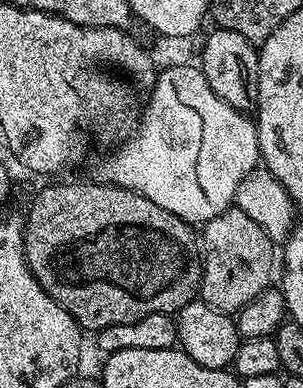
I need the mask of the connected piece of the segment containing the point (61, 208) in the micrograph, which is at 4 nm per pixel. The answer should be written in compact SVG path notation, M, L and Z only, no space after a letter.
M96 181L97 183L57 183L54 187L45 187L33 199L33 204L29 207L29 219L23 223L23 242L25 245L25 260L29 266L29 272L39 281L39 285L53 299L56 299L67 313L86 332L96 333L104 329L107 325L123 325L131 321L139 321L151 313L163 313L173 315L181 311L183 305L193 302L198 298L201 289L201 264L203 262L203 251L199 246L199 235L195 232L194 224L185 219L175 217L175 213L167 213L155 201L147 201L139 193L131 189L115 187L111 183Z

